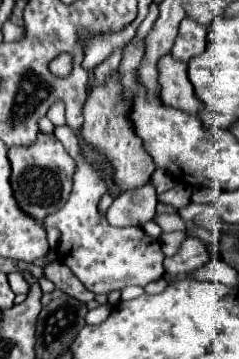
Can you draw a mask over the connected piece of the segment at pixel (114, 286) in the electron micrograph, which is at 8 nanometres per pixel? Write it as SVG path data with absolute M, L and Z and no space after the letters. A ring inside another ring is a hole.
M56 127L54 135L78 165L74 173L74 189L68 203L58 213L42 221L46 229L56 227L62 231L58 259L70 267L70 271L84 283L88 291L96 295L122 291L128 285L144 287L150 281L158 281L164 275L164 253L160 241L150 237L142 227L112 227L106 219L106 213L100 213L98 209L100 199L108 189L100 163L82 155L84 145L76 131L70 127Z

